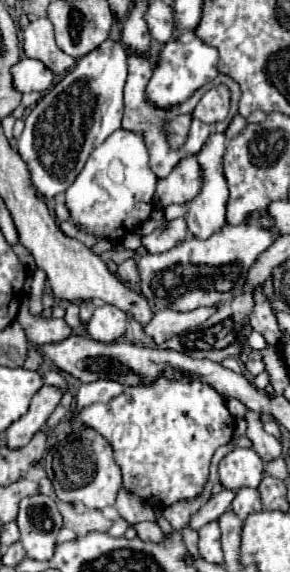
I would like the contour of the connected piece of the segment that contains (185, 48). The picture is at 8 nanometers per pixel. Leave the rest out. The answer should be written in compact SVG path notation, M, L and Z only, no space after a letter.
M187 30L179 36L175 36L171 42L167 42L161 48L159 60L153 66L153 76L145 88L147 102L157 108L173 108L177 104L183 104L197 88L211 82L219 74L217 62L219 62L217 48L199 40L195 30Z

